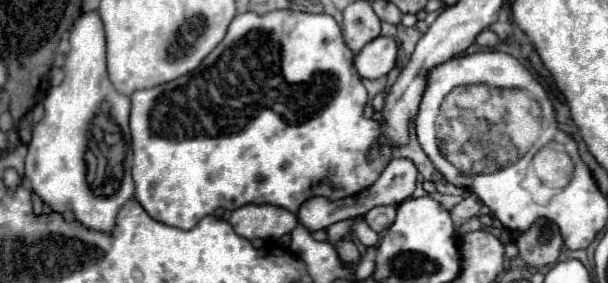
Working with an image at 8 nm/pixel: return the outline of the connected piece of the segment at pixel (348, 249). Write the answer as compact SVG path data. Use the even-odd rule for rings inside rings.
M339 240L339 242L335 242L333 246L337 248L341 260L347 262L347 264L357 264L357 260L361 258L361 256L359 256L359 250L357 250L357 246L355 246L353 240Z

